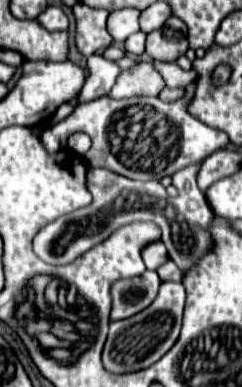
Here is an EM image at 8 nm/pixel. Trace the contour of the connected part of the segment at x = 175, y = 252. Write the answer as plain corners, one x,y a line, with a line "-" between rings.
193,164
173,174
173,186
179,190
177,198
169,198
165,188
155,180
135,182
103,168
89,170
87,188
93,196
93,204
47,224
33,238
33,252
47,264
69,264
83,252
105,240
119,226
133,220
151,220
163,230
163,244
169,250
169,258
181,270
189,270
213,244
209,236
209,222
213,220
213,210
209,208
205,194
197,188
197,168
199,164

